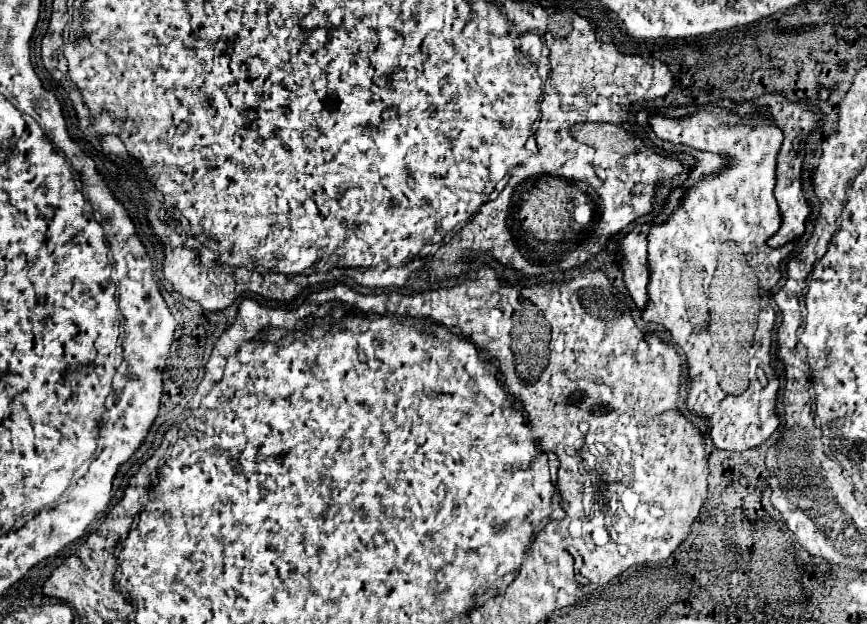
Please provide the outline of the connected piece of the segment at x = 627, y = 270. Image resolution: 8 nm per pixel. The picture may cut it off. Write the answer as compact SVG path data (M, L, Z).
M644 223L644 231L634 229L620 241L624 283L640 311L644 311L644 307L648 303L648 281L650 281L648 255L646 255L648 231L650 231L650 225Z

